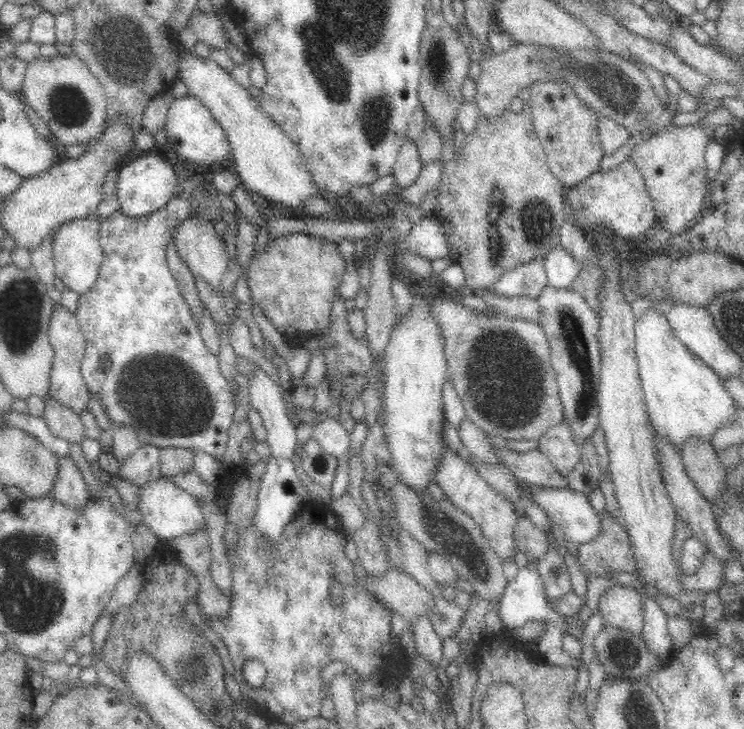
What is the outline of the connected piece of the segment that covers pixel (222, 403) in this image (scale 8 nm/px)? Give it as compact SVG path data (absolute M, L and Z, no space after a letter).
M182 194L170 199L162 208L155 210L152 214L143 218L131 218L124 213L122 209L115 210L108 218L105 218L100 224L99 243L101 246L101 261L97 279L93 282L90 290L84 294L79 294L76 310L73 312L77 318L81 333L85 338L85 354L82 360L82 375L86 379L86 386L89 393L94 393L100 397L104 405L105 414L108 418L114 420L114 426L128 424L132 426L141 438L145 441L146 446L156 448L182 448L192 452L201 451L212 457L218 465L222 466L228 449L229 431L234 422L234 414L238 399L235 395L233 385L229 383L221 373L220 365L216 355L208 351L202 342L199 327L194 324L190 316L188 305L183 301L179 293L175 278L168 266L166 250L168 242L172 240L177 227L188 219L187 202Z

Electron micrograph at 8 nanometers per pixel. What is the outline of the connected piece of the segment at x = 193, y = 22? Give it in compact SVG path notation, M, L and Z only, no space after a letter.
M197 9L192 12L188 22L188 28L197 36L197 40L202 40L208 46L225 48L228 36L224 29L224 24L217 13L202 12Z

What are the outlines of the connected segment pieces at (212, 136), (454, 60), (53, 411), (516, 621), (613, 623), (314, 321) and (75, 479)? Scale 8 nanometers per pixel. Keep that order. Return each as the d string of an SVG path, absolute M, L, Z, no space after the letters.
M190 96L175 98L168 109L165 130L166 138L173 146L172 150L182 158L196 164L211 164L214 167L229 164L231 148L227 134L200 99Z
M428 10L425 24L420 42L419 101L426 113L428 124L436 123L445 140L453 133L457 110L465 104L461 90L472 58L468 54L468 48L458 39L458 35L441 13Z
M52 396L44 401L44 411L41 418L46 423L50 434L70 443L82 444L86 436L79 414Z
M536 562L518 568L518 574L508 581L495 604L505 632L512 627L522 626L530 619L554 620L558 624L561 617L548 604L544 588Z
M612 584L598 598L603 624L640 635L642 630L642 592L624 584Z
M294 232L276 242L268 241L266 252L261 255L253 255L250 266L248 266L247 283L250 298L259 304L263 313L283 338L296 345L300 339L319 335L328 330L332 320L333 300L337 295L338 286L342 284L345 264L346 261L340 254L336 243L327 243L312 233Z
M57 456L56 463L58 474L50 496L73 510L82 510L92 501L82 474L69 456Z

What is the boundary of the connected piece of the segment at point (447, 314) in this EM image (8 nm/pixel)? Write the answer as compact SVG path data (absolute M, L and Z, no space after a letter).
M458 299L451 301L434 300L432 302L432 315L438 319L442 325L442 333L446 339L447 376L452 379L455 391L462 401L466 419L474 422L486 435L500 437L506 440L539 440L548 430L559 426L563 422L563 406L559 399L559 386L555 370L551 365L549 353L548 337L543 328L539 328L535 322L530 322L518 317L509 317L508 314L498 312L495 316L490 316L489 312L478 312L476 309L467 307Z

